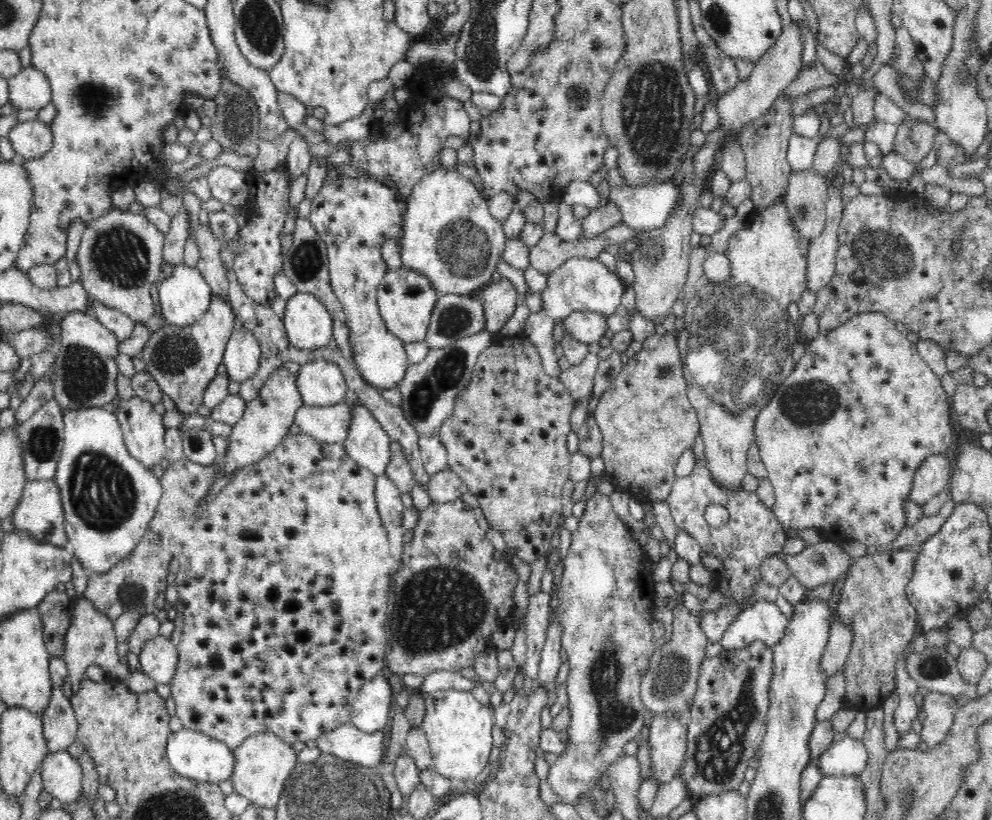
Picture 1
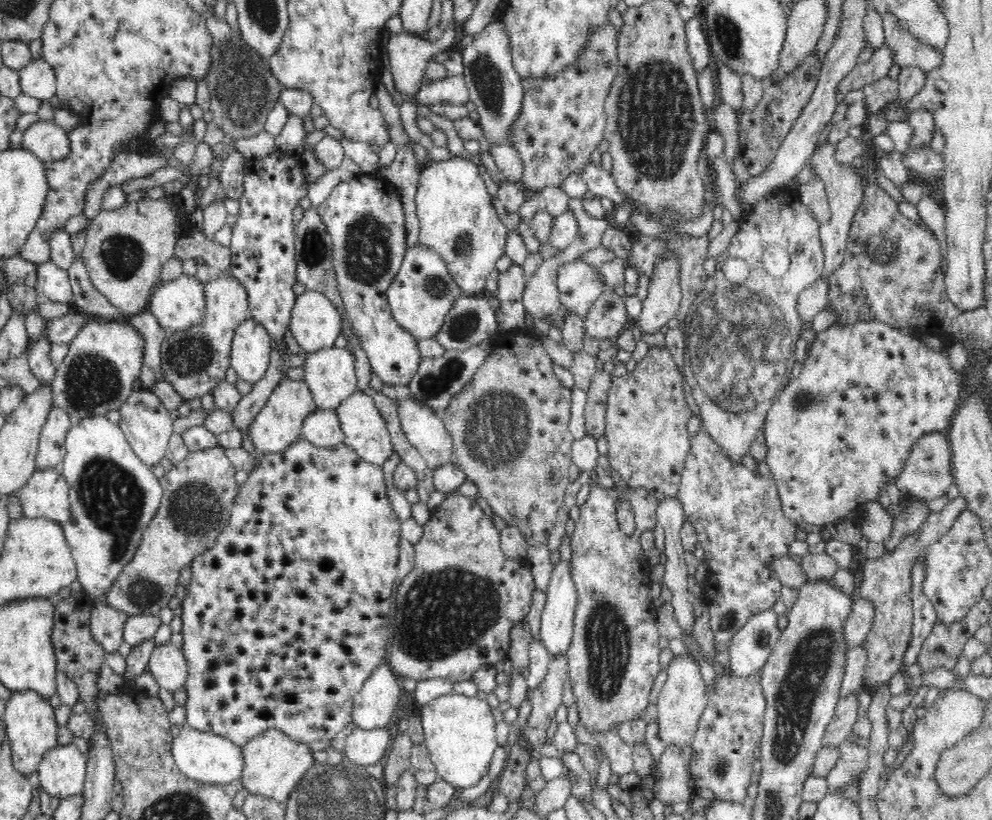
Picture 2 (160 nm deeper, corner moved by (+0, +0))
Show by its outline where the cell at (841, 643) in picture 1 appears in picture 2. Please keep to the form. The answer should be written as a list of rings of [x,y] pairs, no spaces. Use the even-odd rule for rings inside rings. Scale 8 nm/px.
[[[854,600],[852,613],[844,622],[844,639],[848,650],[864,641],[872,628],[874,614],[873,602]]]

